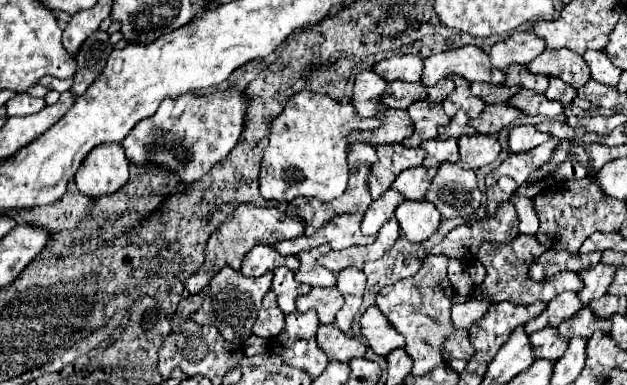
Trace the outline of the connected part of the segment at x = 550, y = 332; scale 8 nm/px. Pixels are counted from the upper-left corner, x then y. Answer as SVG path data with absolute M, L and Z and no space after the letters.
M544 327L536 333L530 335L534 353L538 359L550 359L550 361L558 361L564 351L566 351L566 339L562 339L558 335L558 327Z

